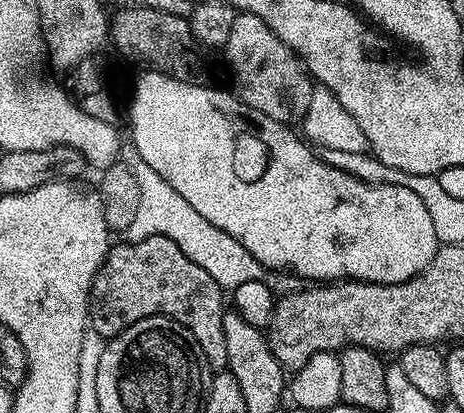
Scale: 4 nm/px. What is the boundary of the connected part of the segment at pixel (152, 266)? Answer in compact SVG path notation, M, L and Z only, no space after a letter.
M151 235L142 241L134 241L132 243L124 243L125 245L114 244L106 255L105 261L101 264L101 270L95 275L93 286L89 292L89 323L88 328L94 333L98 333L100 337L111 338L117 337L124 329L131 327L136 321L142 321L144 317L169 317L173 321L177 321L187 331L191 331L193 338L199 343L199 347L205 353L205 358L209 364L210 370L225 371L228 370L227 363L227 335L223 335L223 315L227 312L227 301L223 296L223 290L219 283L215 283L215 279L211 279L211 275L207 275L207 271L203 271L203 267L199 267L199 263L191 263L191 259L187 259L187 255L183 255L183 251L179 251L179 243L175 243L171 239L167 239L163 235Z

